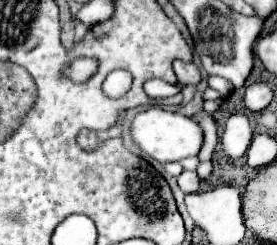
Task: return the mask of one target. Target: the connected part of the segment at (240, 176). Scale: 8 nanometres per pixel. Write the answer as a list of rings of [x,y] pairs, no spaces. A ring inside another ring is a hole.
[[[230,159],[227,164],[224,164],[224,161],[220,164],[215,162],[210,176],[205,180],[201,180],[200,192],[210,191],[217,186],[234,185],[243,193],[248,181],[257,173],[255,168],[261,167],[250,167],[248,163],[243,166],[236,165],[234,164],[235,160],[238,161],[239,159]]]

